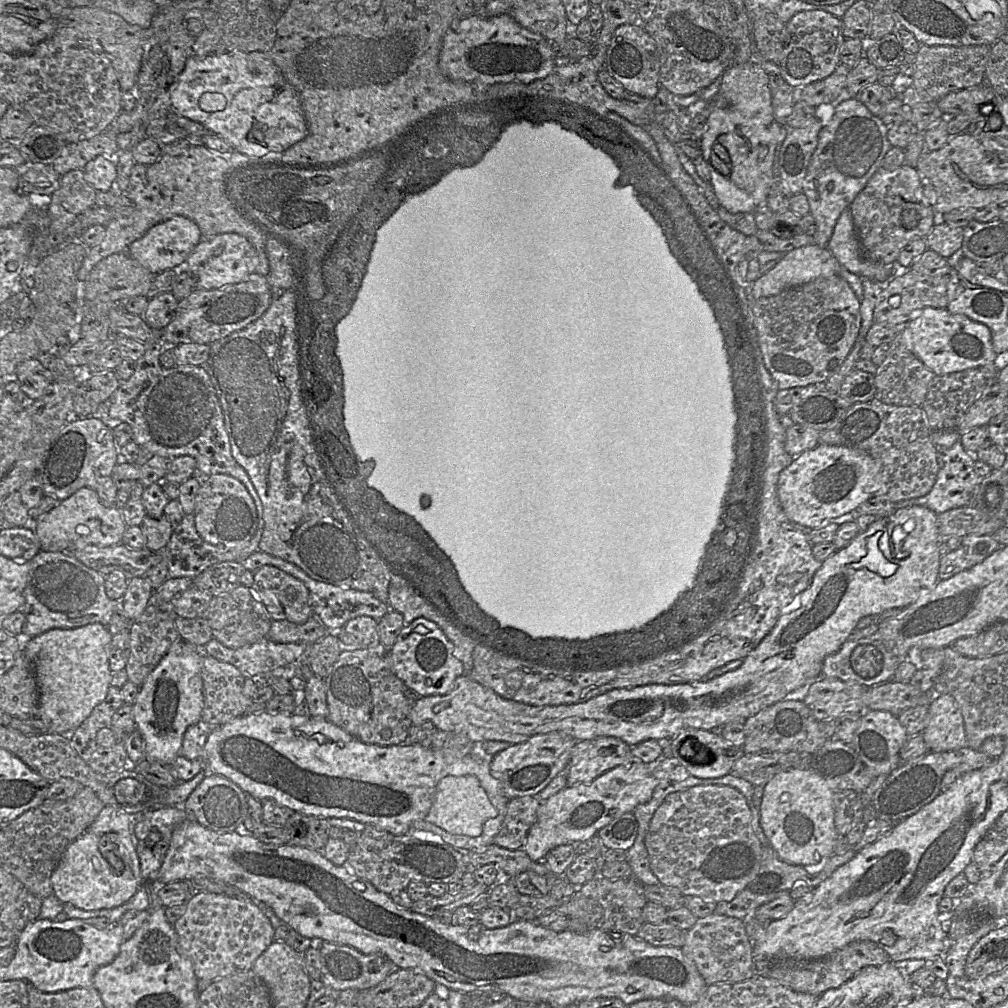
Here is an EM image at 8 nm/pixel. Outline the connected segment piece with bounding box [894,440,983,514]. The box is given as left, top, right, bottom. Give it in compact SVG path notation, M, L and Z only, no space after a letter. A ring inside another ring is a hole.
M956 441L949 448L940 448L937 452L939 470L932 489L924 496L901 500L894 504L894 509L919 505L924 506L936 514L945 512L952 508L968 506L972 504L972 492L983 477L978 476L974 470L975 457L967 452L961 441Z

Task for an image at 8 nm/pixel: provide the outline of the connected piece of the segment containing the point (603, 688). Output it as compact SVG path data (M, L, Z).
M757 351L756 355L766 400L769 439L760 528L743 580L720 618L704 634L673 651L643 663L602 671L576 672L544 668L476 645L473 650L473 668L468 675L470 679L505 699L531 706L579 704L614 689L698 681L718 667L746 658L759 645L778 618L809 587L822 562L813 556L813 545L807 537L808 530L813 529L806 529L790 520L778 497L779 475L793 462L794 457L785 450L787 428L782 425L774 404L778 385L766 368L761 351Z

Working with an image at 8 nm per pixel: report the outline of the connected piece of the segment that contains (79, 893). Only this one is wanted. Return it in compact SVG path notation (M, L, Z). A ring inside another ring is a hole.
M105 805L93 823L68 845L51 875L53 895L62 904L71 904L82 910L110 909L131 899L142 886L140 862L129 833L130 814L111 805Z

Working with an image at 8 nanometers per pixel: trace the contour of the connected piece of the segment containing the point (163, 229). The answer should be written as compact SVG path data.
M174 216L154 225L143 237L134 241L126 251L144 268L158 274L181 265L201 240L201 232L195 222L184 216Z

